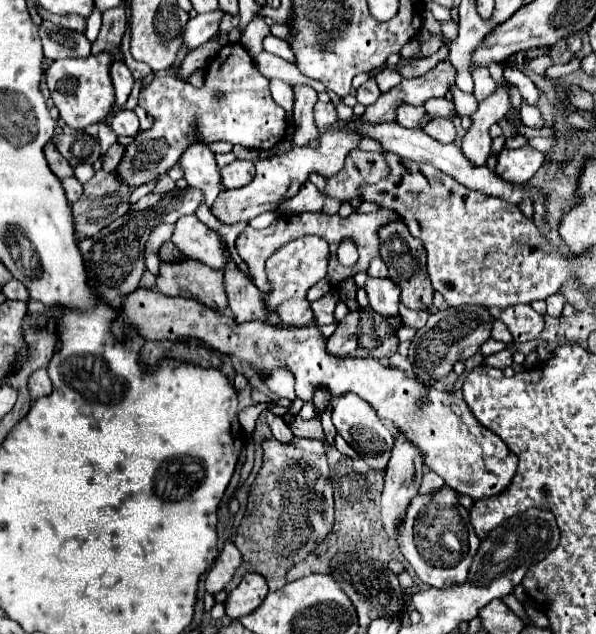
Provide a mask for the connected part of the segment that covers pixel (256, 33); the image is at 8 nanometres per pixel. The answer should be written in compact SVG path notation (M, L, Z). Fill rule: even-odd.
M256 17L254 21L250 21L250 25L246 27L246 33L242 35L242 39L240 39L240 43L242 43L242 47L246 49L246 51L252 51L250 53L250 57L252 59L256 59L262 51L262 39L266 37L270 33L270 29L268 29L268 25L264 23L264 19L262 17Z

